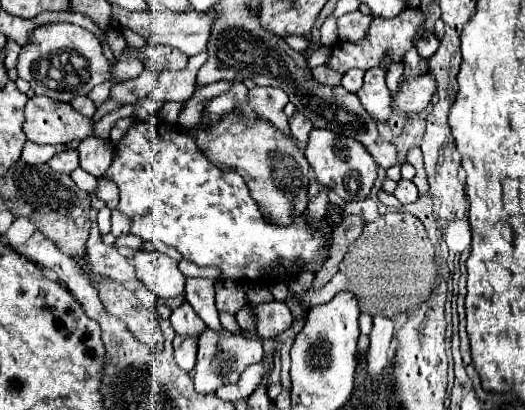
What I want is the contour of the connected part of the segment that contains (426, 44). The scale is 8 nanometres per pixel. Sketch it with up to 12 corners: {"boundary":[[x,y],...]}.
{"boundary":[[424,32],[416,40],[418,54],[426,60],[438,50],[434,32]]}

